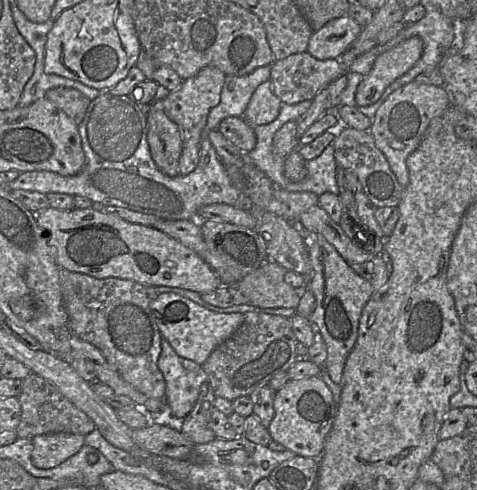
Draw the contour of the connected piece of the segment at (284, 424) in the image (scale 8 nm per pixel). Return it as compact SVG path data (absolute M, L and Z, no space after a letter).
M318 375L301 380L289 380L276 391L273 407L274 417L267 428L272 440L297 456L320 459L326 435L332 427L337 410L332 393L322 378Z

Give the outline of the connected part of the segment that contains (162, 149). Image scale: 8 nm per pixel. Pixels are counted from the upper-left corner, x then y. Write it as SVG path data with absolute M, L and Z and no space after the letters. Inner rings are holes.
M160 100L146 107L147 142L152 159L158 168L168 175L179 175L179 158L183 151L183 139L178 125L161 109Z

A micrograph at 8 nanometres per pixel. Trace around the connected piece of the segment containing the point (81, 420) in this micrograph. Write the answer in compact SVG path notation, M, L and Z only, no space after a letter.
M33 372L22 380L22 391L18 400L21 405L21 418L15 432L19 438L32 439L34 436L50 433L71 433L86 436L96 429L92 419L69 401L55 385Z

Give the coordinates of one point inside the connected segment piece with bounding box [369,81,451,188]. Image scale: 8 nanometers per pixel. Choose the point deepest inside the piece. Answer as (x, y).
(399, 125)

